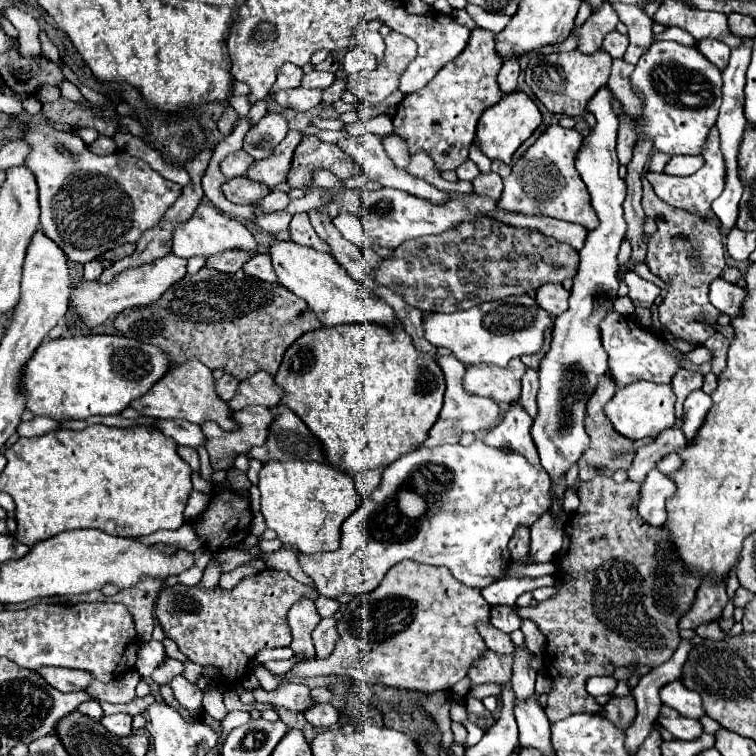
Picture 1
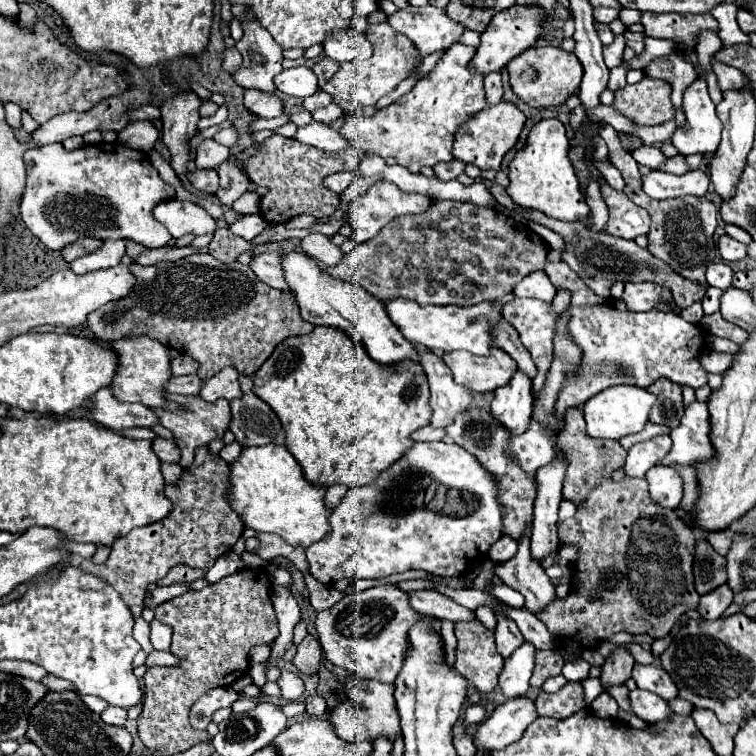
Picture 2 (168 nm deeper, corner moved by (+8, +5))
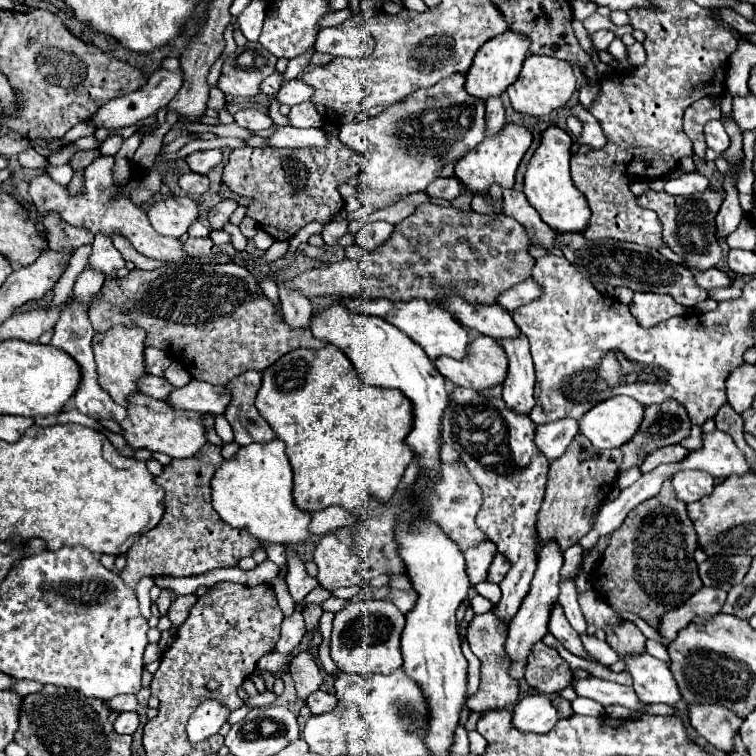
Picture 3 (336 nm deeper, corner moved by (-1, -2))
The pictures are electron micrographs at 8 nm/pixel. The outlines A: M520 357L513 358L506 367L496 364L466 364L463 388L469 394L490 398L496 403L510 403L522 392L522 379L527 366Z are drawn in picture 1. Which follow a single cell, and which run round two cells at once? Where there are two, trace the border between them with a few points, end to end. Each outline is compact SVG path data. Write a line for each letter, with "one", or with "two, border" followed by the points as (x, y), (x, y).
A: one

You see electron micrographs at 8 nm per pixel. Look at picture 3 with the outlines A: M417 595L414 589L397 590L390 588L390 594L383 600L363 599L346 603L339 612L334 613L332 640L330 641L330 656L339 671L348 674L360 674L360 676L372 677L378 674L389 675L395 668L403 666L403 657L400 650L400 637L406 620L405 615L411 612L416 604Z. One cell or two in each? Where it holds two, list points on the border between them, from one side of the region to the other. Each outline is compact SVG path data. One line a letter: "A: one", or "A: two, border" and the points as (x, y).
A: two, border (382, 600), (389, 600), (404, 615)

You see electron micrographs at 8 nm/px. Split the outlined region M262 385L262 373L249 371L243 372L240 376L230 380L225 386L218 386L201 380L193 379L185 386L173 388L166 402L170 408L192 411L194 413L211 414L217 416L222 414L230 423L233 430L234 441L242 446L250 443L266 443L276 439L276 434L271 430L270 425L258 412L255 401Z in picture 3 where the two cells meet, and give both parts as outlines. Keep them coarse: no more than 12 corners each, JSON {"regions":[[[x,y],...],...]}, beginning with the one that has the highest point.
{"regions":[[[262,373],[225,384],[223,415],[240,447],[277,438],[255,405]],[[193,379],[173,388],[173,409],[217,416],[231,399],[225,386]]]}

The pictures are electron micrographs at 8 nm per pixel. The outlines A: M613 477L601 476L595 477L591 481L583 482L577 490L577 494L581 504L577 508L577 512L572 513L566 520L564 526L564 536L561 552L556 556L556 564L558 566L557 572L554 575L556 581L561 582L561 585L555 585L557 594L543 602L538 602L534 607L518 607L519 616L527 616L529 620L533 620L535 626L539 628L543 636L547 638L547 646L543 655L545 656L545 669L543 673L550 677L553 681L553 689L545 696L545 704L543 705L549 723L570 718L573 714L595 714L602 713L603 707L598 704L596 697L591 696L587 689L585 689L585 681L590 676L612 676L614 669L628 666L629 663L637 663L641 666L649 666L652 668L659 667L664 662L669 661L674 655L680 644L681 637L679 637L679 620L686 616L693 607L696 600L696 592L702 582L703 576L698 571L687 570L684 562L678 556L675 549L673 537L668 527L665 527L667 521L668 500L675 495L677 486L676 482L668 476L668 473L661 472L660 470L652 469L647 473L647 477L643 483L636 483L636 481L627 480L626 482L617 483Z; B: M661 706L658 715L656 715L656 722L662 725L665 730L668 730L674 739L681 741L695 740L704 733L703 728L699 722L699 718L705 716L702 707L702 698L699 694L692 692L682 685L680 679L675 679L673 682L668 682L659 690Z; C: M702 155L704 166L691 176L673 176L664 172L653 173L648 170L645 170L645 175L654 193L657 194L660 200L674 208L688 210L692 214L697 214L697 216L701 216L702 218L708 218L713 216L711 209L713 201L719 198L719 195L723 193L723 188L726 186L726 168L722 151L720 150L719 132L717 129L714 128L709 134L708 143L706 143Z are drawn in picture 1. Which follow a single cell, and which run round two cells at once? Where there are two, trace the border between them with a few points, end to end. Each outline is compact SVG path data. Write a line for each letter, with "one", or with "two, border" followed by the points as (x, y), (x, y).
A: two, border (642, 483), (637, 511), (649, 523), (663, 525)
B: two, border (661, 703), (665, 703), (679, 713), (697, 720)
C: one

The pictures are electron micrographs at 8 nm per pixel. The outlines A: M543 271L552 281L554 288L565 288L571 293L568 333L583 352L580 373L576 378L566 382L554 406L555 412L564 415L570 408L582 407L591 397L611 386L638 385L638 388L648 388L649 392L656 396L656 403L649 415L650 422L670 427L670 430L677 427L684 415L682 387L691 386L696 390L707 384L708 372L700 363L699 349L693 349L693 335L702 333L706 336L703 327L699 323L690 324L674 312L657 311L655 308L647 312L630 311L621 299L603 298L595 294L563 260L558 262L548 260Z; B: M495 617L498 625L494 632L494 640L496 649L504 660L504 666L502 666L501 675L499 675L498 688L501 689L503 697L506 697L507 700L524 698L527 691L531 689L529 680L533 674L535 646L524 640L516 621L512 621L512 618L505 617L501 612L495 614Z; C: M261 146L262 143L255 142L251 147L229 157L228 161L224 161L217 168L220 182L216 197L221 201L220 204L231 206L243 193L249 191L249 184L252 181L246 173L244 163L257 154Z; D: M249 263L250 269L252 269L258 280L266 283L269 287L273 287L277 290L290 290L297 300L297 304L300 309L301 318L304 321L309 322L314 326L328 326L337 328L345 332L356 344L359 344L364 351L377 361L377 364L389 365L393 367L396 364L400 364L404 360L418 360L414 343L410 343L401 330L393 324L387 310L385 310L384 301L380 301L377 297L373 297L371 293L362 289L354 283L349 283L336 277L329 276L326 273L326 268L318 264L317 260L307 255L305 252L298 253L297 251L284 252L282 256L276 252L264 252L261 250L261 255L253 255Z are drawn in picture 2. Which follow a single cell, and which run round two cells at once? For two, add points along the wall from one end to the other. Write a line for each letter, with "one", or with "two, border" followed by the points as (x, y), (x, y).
A: two, border (682, 386), (663, 376), (648, 388)
B: two, border (524, 641), (514, 650), (505, 660)
C: one
D: two, border (282, 256), (281, 269), (284, 281), (289, 289)

